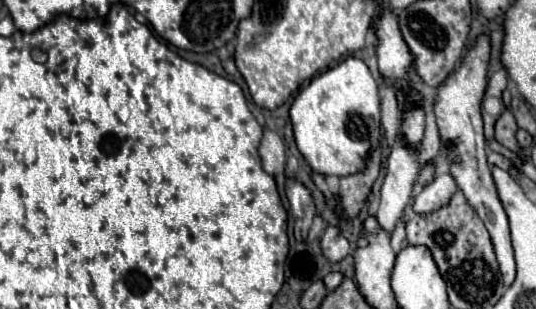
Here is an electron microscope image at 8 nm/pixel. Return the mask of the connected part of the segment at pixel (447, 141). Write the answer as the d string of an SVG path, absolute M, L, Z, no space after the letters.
M483 33L475 39L473 47L467 49L459 69L437 87L433 109L435 109L435 117L437 117L437 125L439 125L441 147L449 159L449 167L451 167L449 173L457 181L459 189L465 193L471 207L485 221L485 227L489 229L491 239L493 239L493 247L495 247L495 255L499 261L499 269L503 273L503 281L509 287L515 279L515 259L513 259L513 247L511 247L511 233L509 233L507 213L503 209L495 181L491 177L491 167L487 163L483 119L481 119L481 99L487 89L489 57L491 57L491 39L489 39L489 35Z

